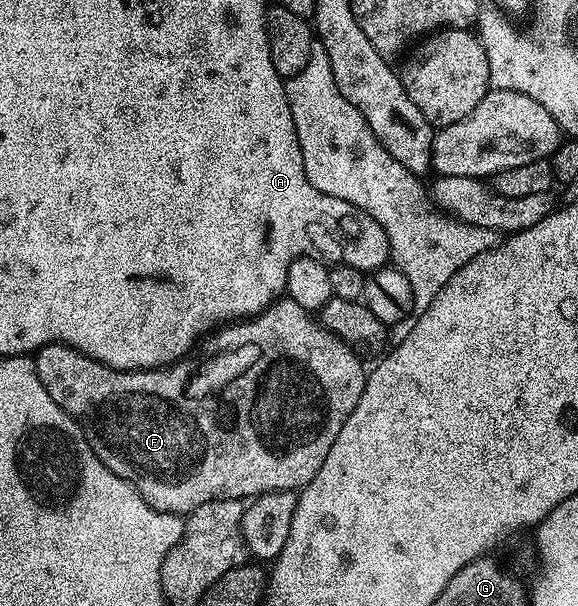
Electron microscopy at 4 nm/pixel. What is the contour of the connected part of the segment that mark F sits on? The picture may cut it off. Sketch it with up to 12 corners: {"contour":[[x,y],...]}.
{"contour":[[286,298],[186,362],[34,353],[158,512],[295,492],[367,372]]}

